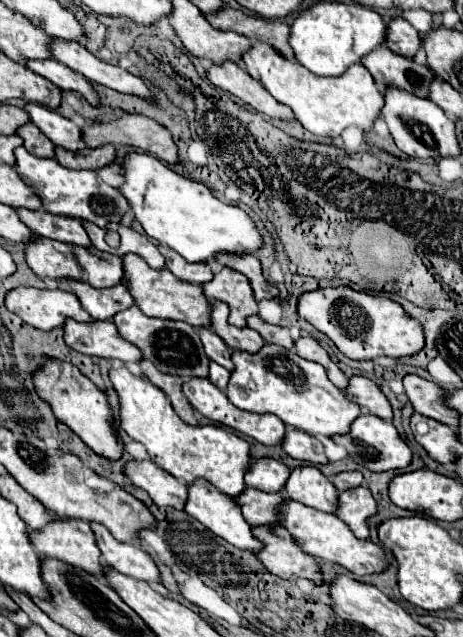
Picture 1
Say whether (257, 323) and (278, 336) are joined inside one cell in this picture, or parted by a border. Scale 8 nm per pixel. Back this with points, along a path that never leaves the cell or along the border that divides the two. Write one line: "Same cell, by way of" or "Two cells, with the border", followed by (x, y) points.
Same cell, by way of (269, 328)

